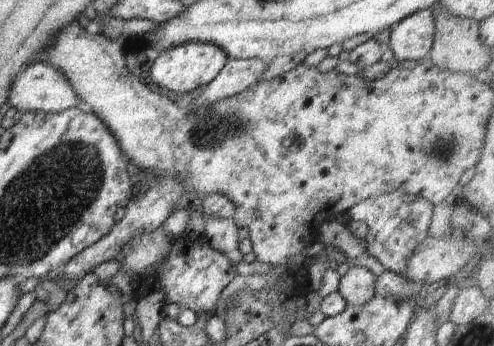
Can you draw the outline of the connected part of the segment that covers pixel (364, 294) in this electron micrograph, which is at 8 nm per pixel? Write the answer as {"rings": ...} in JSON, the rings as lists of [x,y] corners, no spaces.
{"rings":[[[353,266],[341,276],[339,289],[347,305],[362,306],[375,296],[377,276],[366,267]]]}

